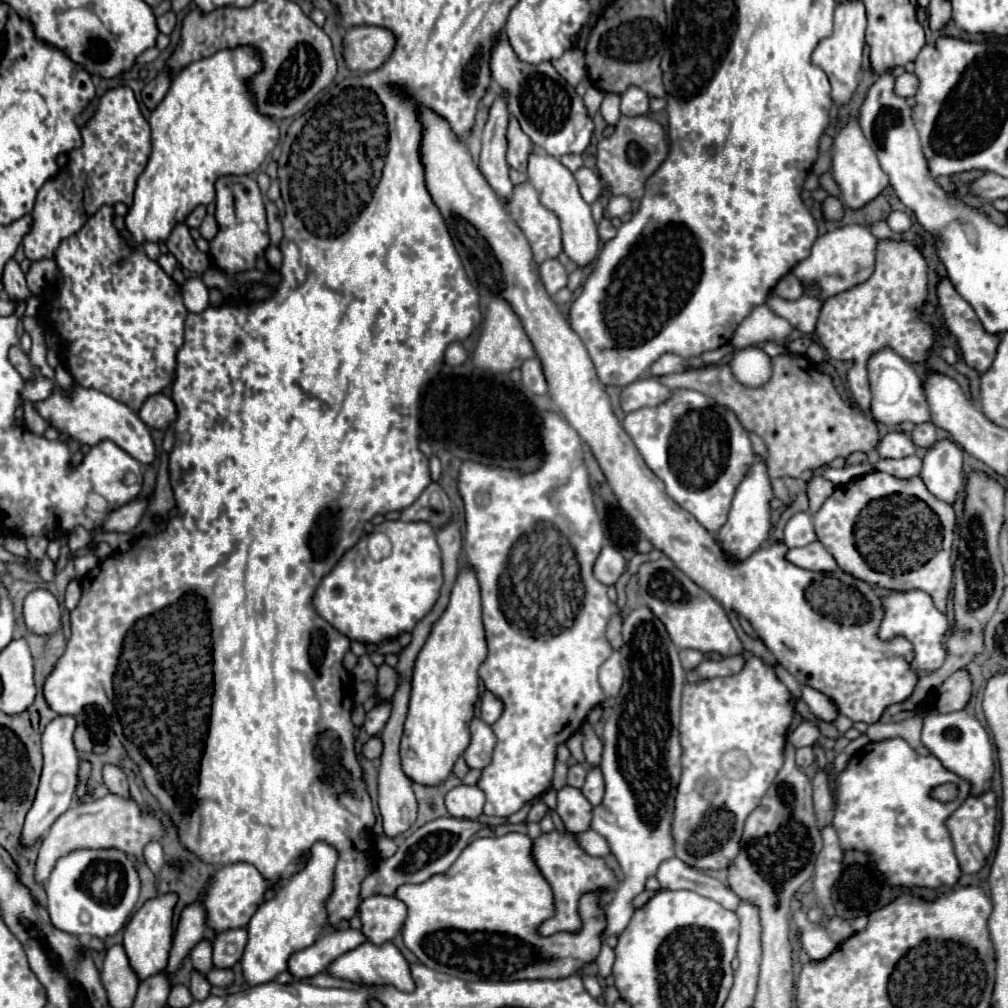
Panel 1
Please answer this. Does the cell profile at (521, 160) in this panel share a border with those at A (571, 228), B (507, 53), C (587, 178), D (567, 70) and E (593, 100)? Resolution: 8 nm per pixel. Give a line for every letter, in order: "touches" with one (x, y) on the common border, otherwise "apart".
A: touches (528, 160)
B: touches (524, 131)
C: apart
D: apart
E: apart

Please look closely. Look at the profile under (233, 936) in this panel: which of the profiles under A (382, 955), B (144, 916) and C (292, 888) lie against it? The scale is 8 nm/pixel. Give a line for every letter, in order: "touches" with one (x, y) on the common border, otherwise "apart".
A: apart
B: apart
C: touches (245, 945)

